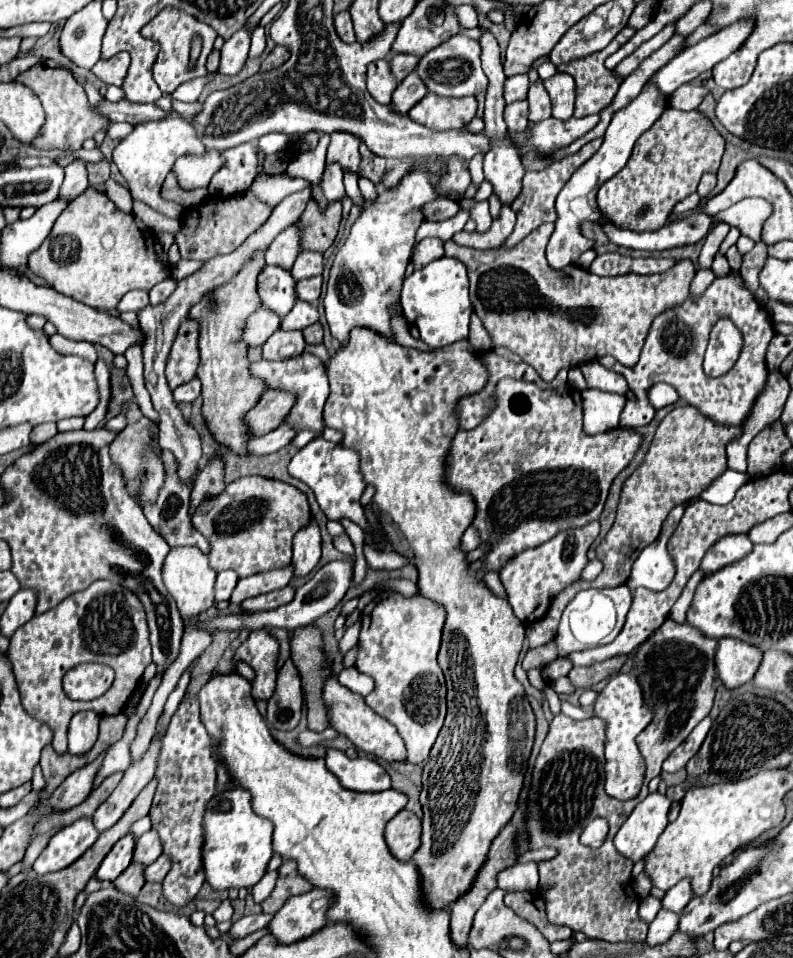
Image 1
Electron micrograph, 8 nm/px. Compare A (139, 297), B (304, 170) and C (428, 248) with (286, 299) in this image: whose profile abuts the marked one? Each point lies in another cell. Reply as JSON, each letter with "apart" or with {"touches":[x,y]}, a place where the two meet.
{"A":"apart","B":"apart","C":"apart"}

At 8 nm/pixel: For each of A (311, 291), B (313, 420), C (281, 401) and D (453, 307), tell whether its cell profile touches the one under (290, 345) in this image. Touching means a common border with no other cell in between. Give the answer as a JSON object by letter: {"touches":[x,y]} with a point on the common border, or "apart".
{"A":"apart","B":{"touches":[282,359]},"C":"apart","D":"apart"}

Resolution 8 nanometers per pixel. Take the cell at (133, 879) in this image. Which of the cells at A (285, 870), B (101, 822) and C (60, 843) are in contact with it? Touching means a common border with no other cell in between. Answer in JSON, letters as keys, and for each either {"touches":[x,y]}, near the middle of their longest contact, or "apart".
{"A":"apart","B":"apart","C":"apart"}

